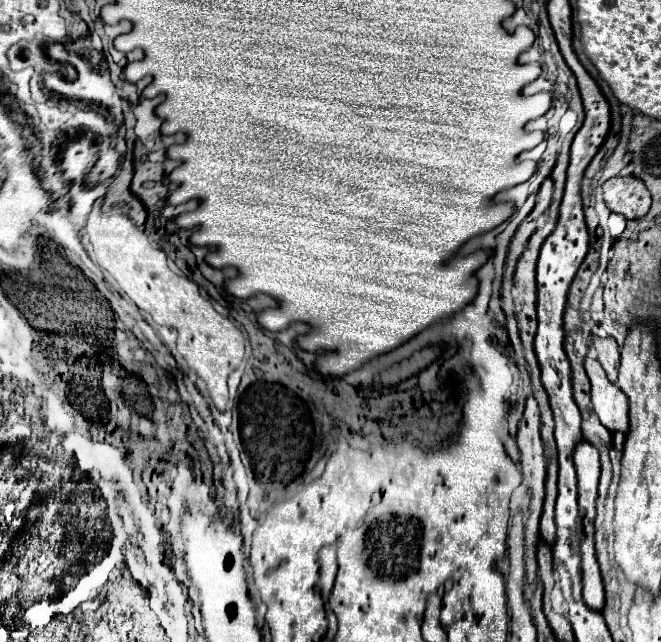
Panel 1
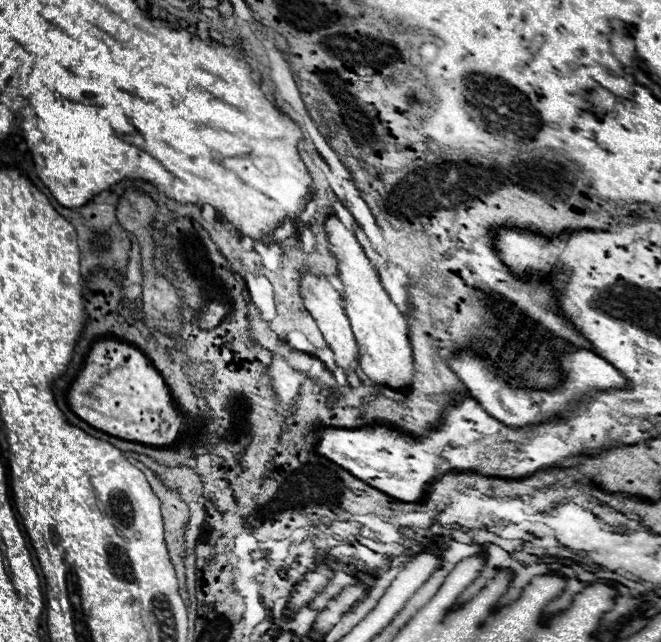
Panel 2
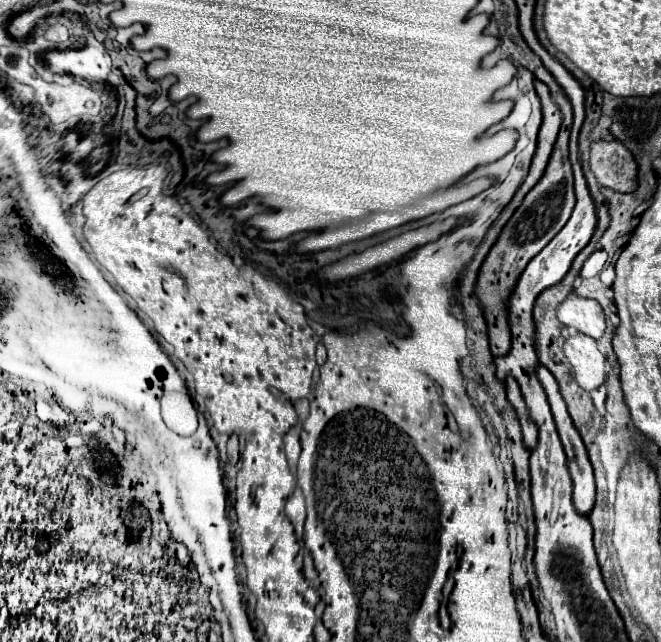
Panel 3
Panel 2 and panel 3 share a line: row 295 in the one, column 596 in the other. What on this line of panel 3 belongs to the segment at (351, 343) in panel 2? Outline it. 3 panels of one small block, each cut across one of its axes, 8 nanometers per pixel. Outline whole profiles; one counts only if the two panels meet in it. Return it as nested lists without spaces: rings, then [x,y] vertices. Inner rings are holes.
[[[568,296],[558,306],[558,320],[564,326],[572,326],[582,334],[592,336],[594,340],[598,340],[606,328],[602,306],[596,300],[580,296]]]

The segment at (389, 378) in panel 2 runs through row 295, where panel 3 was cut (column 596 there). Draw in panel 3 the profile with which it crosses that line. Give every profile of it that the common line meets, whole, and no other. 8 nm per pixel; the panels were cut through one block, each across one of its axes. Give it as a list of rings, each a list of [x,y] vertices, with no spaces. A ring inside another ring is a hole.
[[[584,334],[568,336],[564,342],[564,354],[574,368],[574,378],[584,390],[594,390],[606,380],[606,358],[598,350],[594,338]]]

